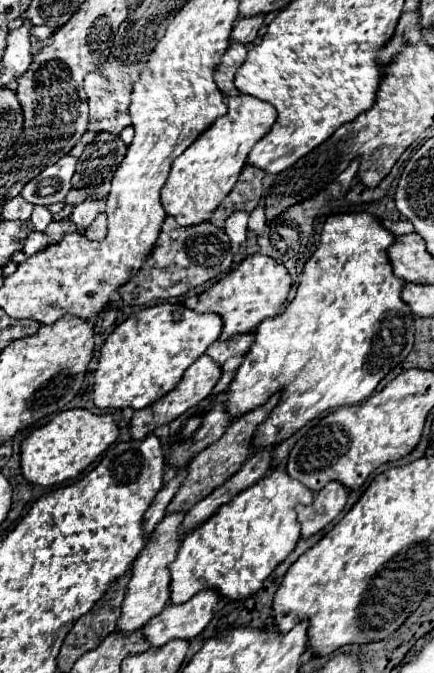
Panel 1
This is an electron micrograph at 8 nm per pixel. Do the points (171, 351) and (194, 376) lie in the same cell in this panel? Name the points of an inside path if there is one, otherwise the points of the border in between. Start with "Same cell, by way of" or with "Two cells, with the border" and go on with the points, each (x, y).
Two cells, with the border (135, 411), (154, 404), (162, 396), (165, 396), (166, 392), (173, 390), (182, 379), (184, 372), (202, 354), (206, 353)

